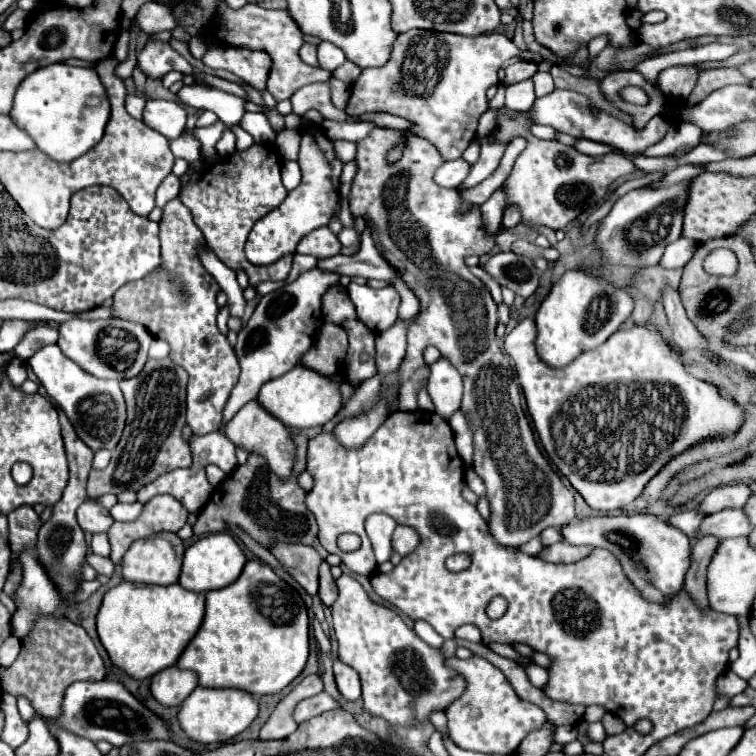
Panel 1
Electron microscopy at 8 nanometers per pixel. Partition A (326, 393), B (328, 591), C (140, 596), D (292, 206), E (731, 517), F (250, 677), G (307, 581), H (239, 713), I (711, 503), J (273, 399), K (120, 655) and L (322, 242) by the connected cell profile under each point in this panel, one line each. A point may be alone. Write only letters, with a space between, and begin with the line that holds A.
A J
B
C K
D
E
F
G
H
I
L

